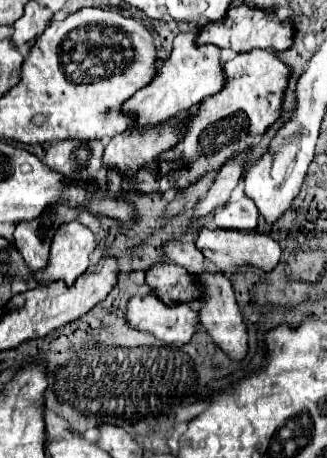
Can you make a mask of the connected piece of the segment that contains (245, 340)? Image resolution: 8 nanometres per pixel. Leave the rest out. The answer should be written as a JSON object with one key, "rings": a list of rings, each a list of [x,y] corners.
{"rings":[[[199,275],[201,287],[203,287],[203,303],[201,303],[201,325],[207,329],[215,345],[233,361],[243,361],[247,349],[249,349],[249,337],[247,337],[247,325],[241,317],[241,311],[237,307],[233,287],[225,275]]]}

